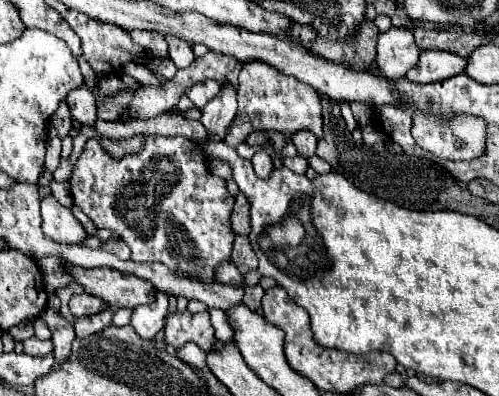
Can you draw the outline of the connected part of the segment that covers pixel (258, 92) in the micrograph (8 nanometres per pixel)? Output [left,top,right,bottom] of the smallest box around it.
[226,62,324,148]

